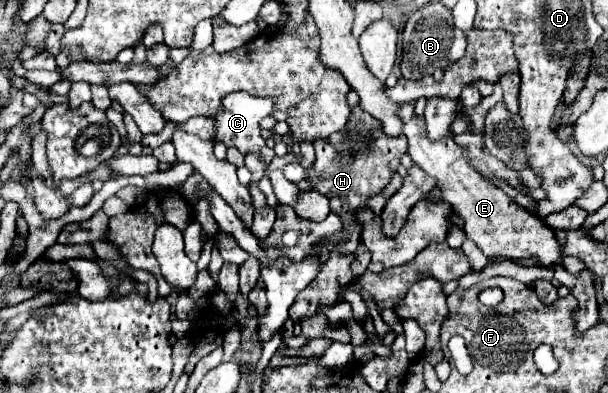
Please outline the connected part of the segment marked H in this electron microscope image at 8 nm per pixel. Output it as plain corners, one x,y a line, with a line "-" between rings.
359,106
357,107
362,113
351,112
348,125
356,126
357,124
365,124
371,129
370,138
373,138
373,142
371,143
370,150
363,153
362,157
352,157
350,153
340,153
338,147
336,147
336,143
332,143
332,137
322,139
320,143
314,145
314,149
316,149
316,161
314,161
310,177
308,177
310,189
316,191
316,193
320,193
320,195
324,195
324,197
328,197
330,199
330,209
336,215
340,215
340,219
342,219
342,231
334,233
334,235
322,237
322,241
318,243
318,247
328,247
328,251
340,247
342,255
354,253
356,247
360,245
360,225
354,219
354,211
358,211
360,207
364,207
366,199
372,193
378,193
390,181
390,177
392,177
390,163
396,161
396,159
400,159
406,153
406,139
404,139
404,135
398,135
398,137
384,135
380,121
363,111

